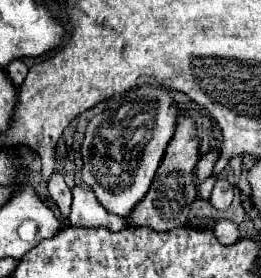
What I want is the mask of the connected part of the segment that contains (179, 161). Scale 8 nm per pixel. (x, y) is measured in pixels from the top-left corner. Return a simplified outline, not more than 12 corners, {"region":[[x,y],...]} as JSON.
{"region":[[181,114],[155,182],[125,216],[157,232],[187,224],[197,198],[195,122]]}

